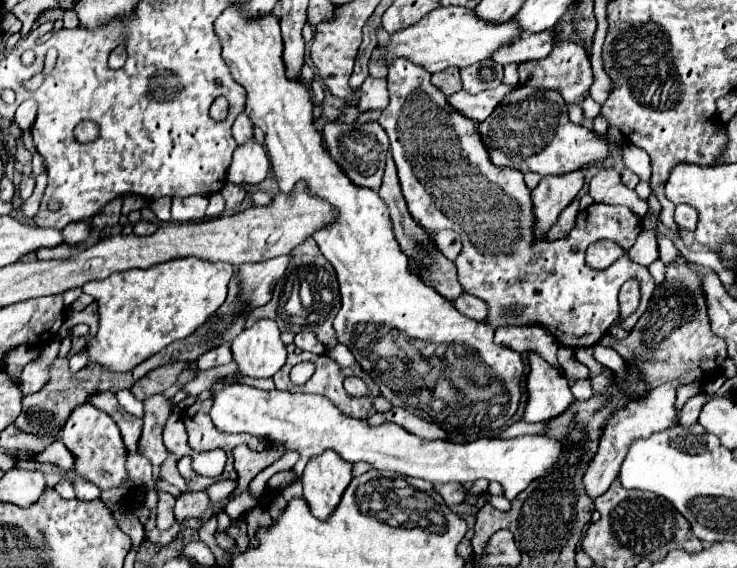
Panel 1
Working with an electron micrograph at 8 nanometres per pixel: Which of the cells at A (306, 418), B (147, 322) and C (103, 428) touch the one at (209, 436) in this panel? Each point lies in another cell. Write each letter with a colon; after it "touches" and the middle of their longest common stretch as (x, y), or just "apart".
A: touches (232, 433)
B: apart
C: apart

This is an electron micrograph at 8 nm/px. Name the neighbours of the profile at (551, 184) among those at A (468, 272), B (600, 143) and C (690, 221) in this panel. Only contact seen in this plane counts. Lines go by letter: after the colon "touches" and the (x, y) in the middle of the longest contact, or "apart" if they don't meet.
A: touches (534, 219)
B: touches (561, 174)
C: apart

